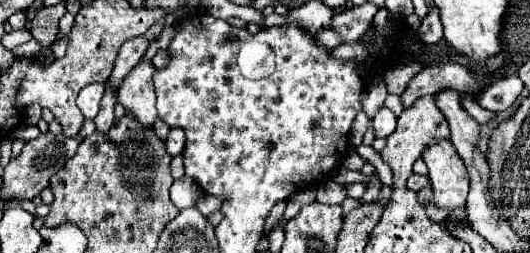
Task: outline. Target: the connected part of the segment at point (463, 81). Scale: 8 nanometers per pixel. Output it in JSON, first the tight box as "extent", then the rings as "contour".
{"extent":[400,62,482,108],"contour":[[[446,62],[446,64],[434,64],[422,68],[418,76],[412,78],[406,92],[400,96],[404,108],[412,108],[414,102],[426,94],[436,94],[440,88],[452,88],[456,92],[468,92],[474,94],[478,88],[482,88],[480,80],[474,76],[472,70],[468,70],[462,64]]]}

